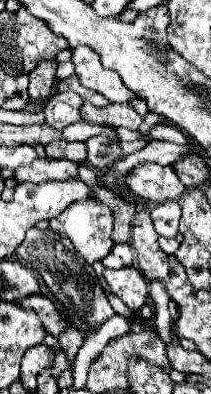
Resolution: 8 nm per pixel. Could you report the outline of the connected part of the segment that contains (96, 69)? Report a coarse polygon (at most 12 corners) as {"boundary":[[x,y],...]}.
{"boundary":[[89,46],[71,48],[75,74],[85,88],[111,102],[137,96],[119,74],[101,66]]}

